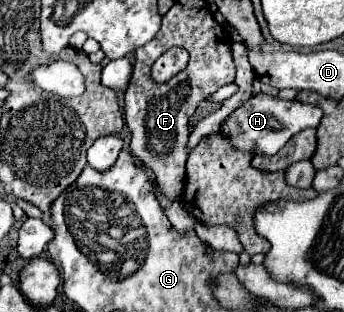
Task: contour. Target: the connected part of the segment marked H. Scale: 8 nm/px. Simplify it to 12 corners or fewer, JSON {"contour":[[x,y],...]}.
{"contour":[[266,93],[220,125],[234,149],[278,153],[290,137],[318,127],[316,105]]}

